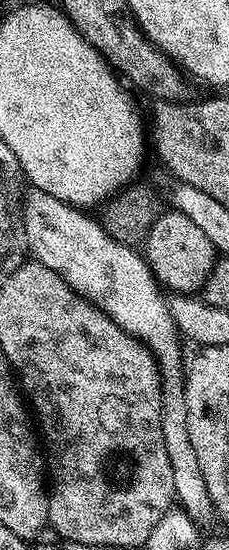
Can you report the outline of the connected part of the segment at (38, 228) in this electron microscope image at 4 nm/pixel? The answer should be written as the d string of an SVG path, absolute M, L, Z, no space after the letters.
M31 187L28 190L21 197L28 254L49 267L49 271L61 275L61 279L65 279L65 283L69 283L77 295L81 295L90 305L95 305L130 337L139 340L159 362L159 377L163 380L161 433L165 435L169 467L173 467L175 499L178 508L187 512L196 525L206 526L206 521L213 517L213 506L205 487L205 475L201 475L201 463L197 463L193 439L189 439L189 415L183 394L184 342L179 328L173 323L173 315L167 306L168 298L138 248L113 239L102 224L96 218L94 221L87 217L91 215L84 210L66 205L61 199L53 199L53 195L40 189Z

